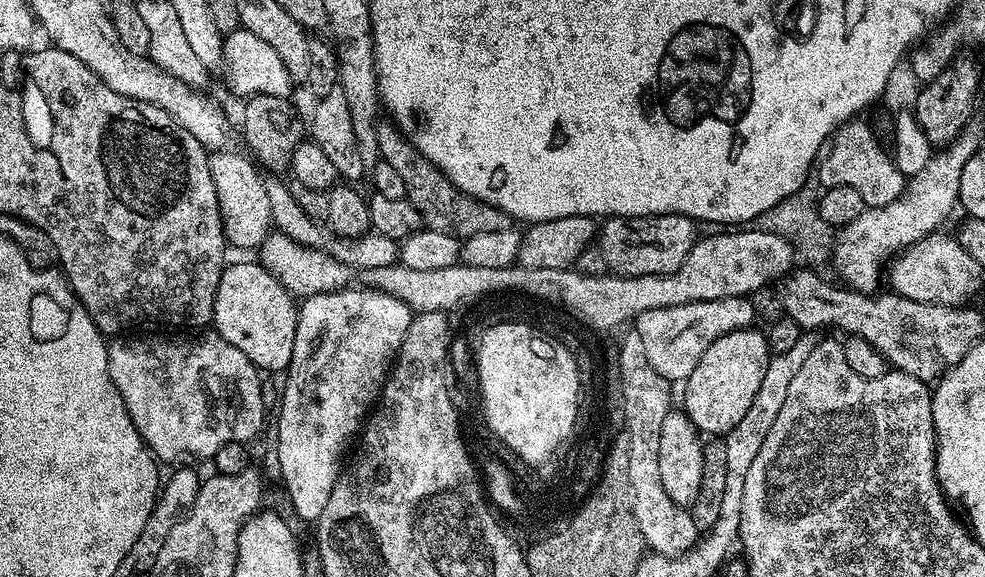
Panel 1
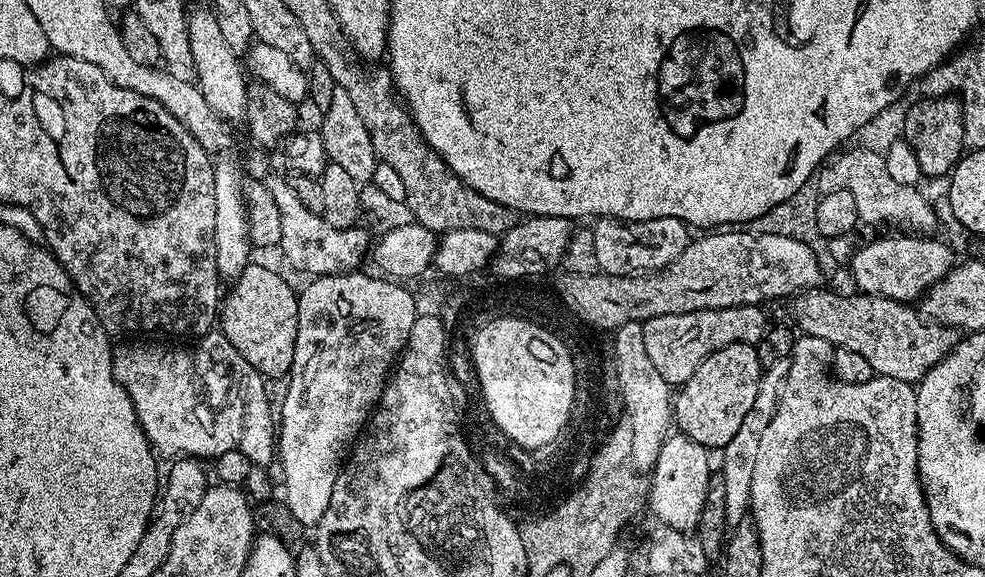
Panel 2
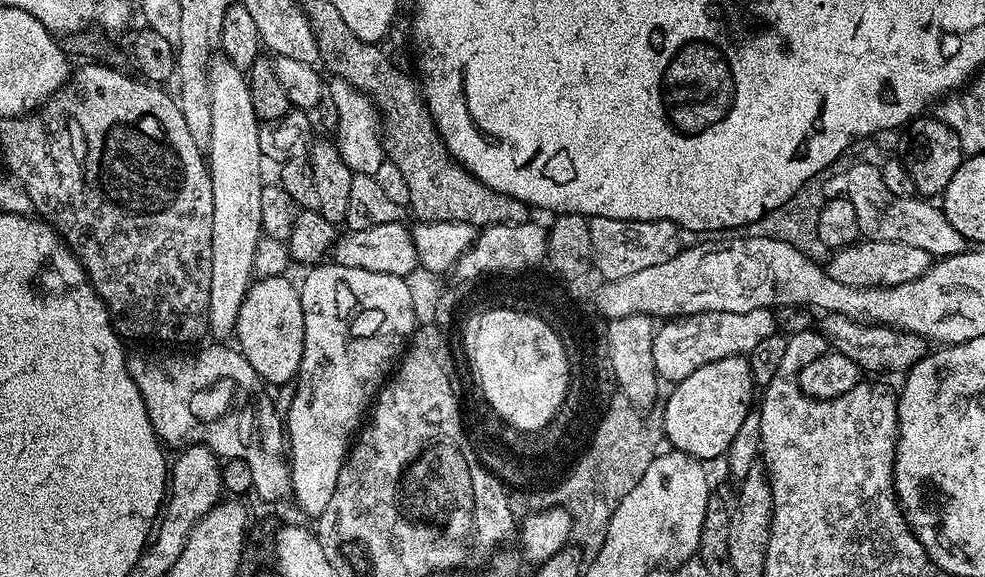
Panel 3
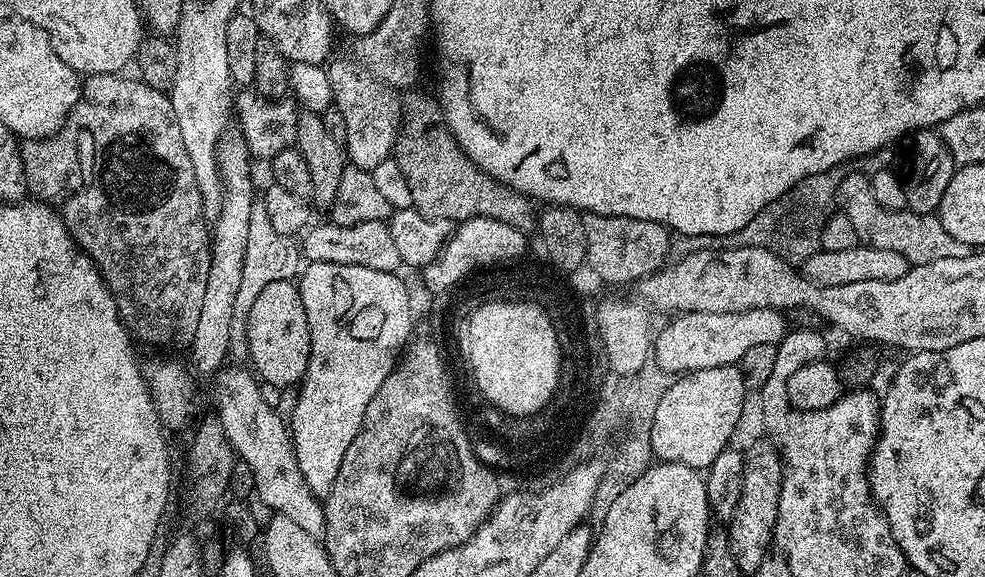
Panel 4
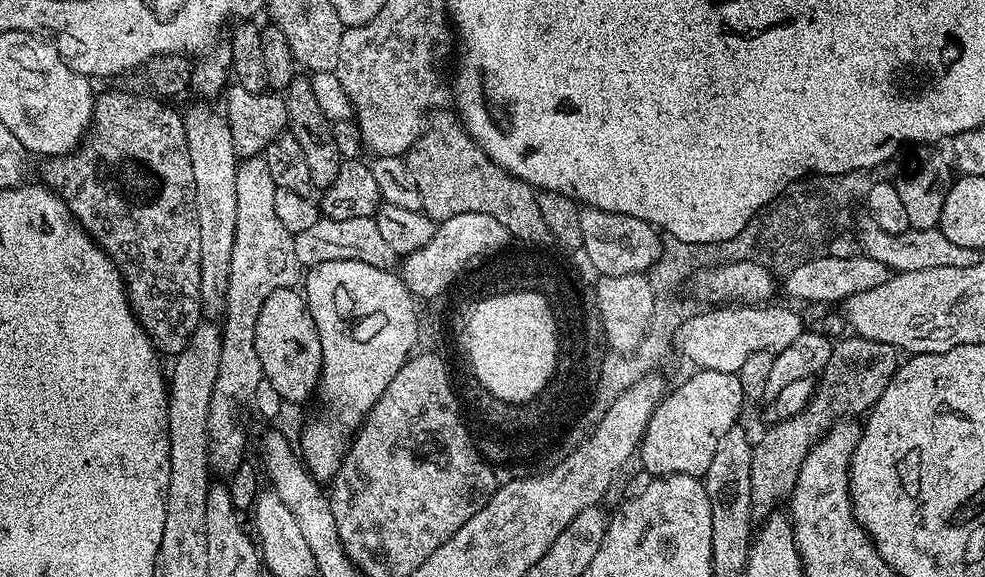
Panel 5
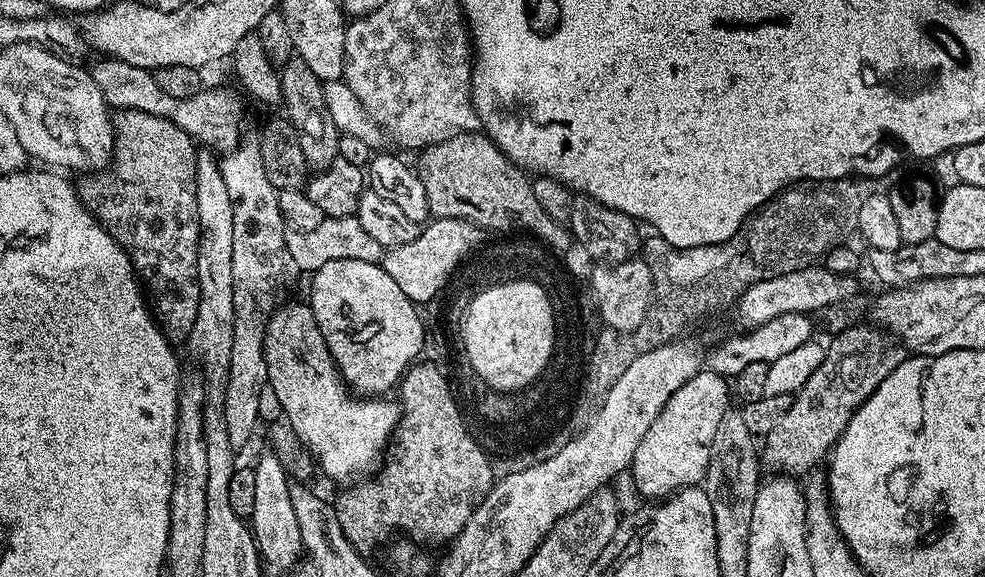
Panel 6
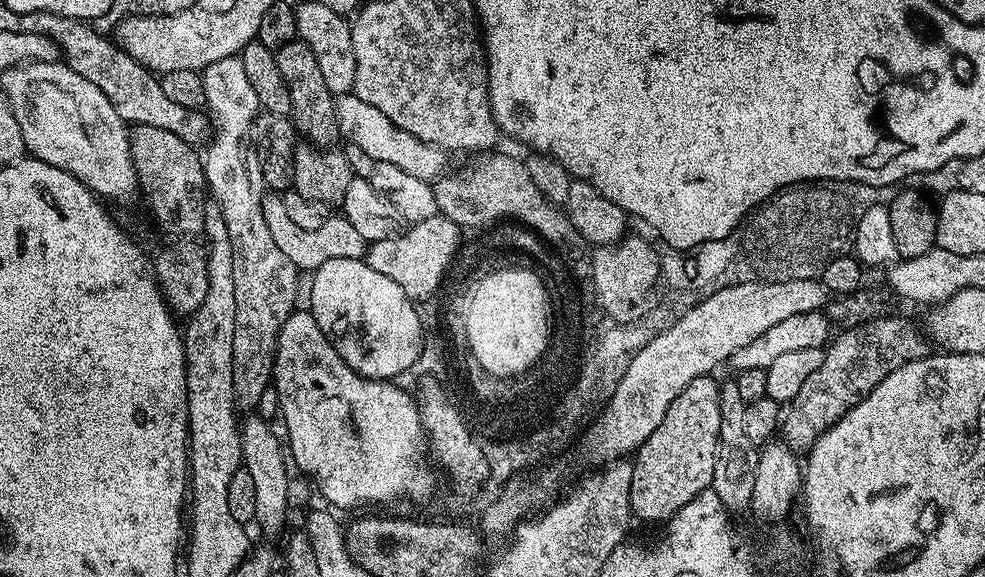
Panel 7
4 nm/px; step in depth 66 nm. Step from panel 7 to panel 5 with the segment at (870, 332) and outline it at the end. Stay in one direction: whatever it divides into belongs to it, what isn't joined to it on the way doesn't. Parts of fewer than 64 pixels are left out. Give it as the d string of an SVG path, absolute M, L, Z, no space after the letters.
M855 334L845 335L837 339L832 346L832 353L824 367L818 373L818 379L814 384L814 395L808 405L798 414L786 418L777 424L767 425L764 433L754 440L752 445L752 457L750 458L750 494L752 495L752 513L756 518L772 515L776 504L780 499L787 497L796 485L799 470L808 452L815 446L817 440L824 436L825 432L837 421L843 421L851 417L851 412L867 413L878 402L882 390L892 381L898 367L898 350L889 344L874 342L870 338L862 338Z

